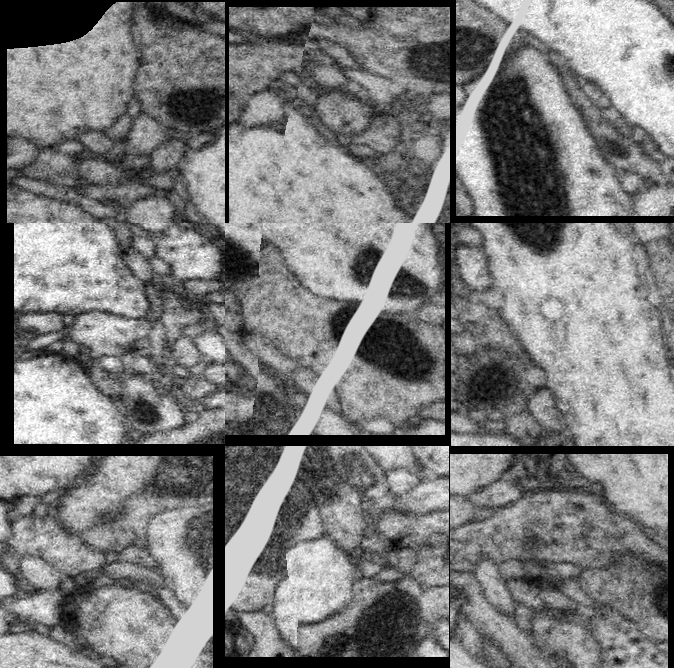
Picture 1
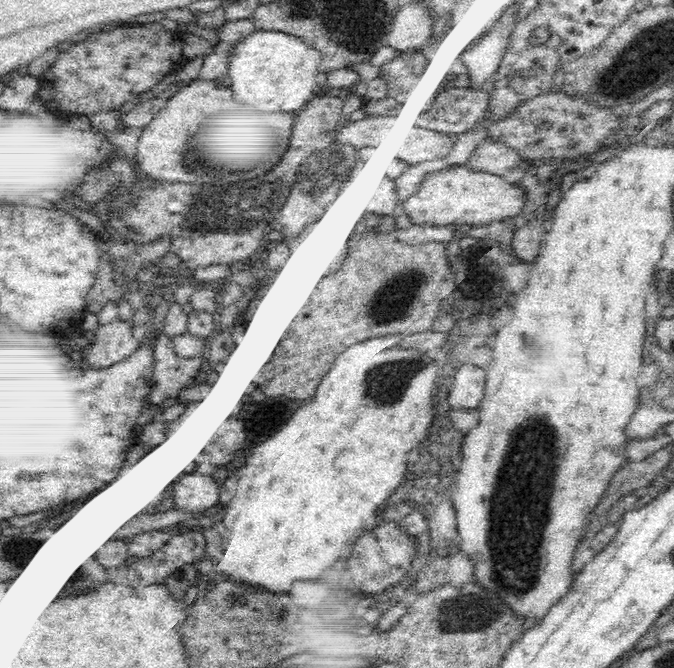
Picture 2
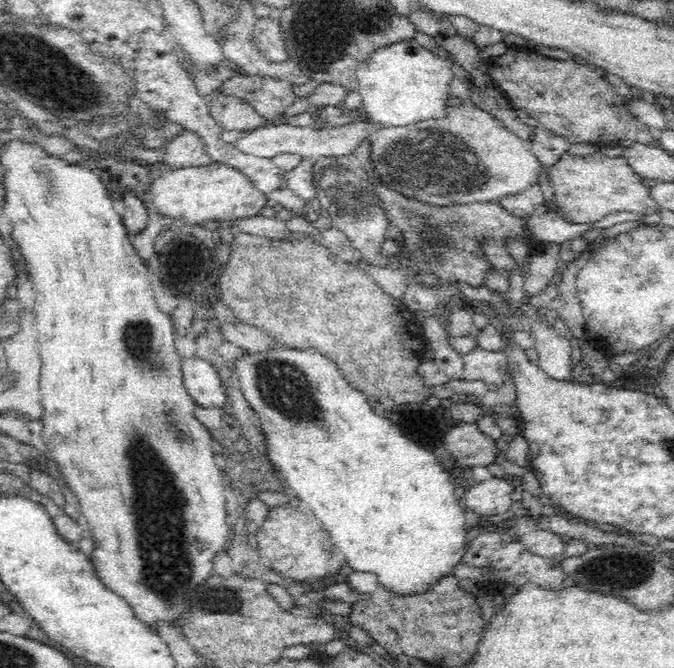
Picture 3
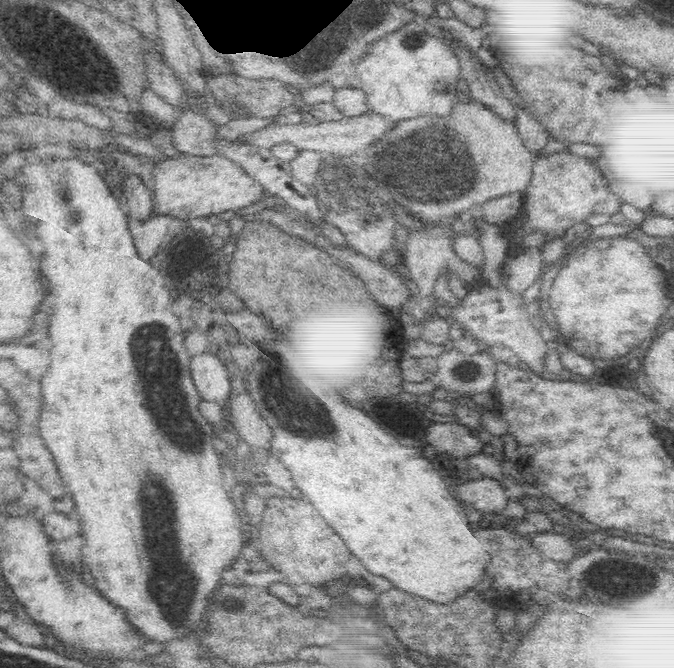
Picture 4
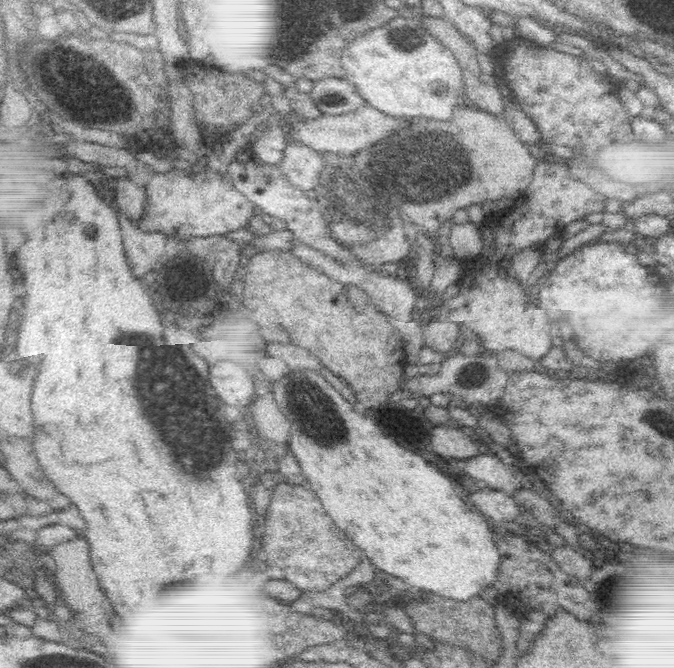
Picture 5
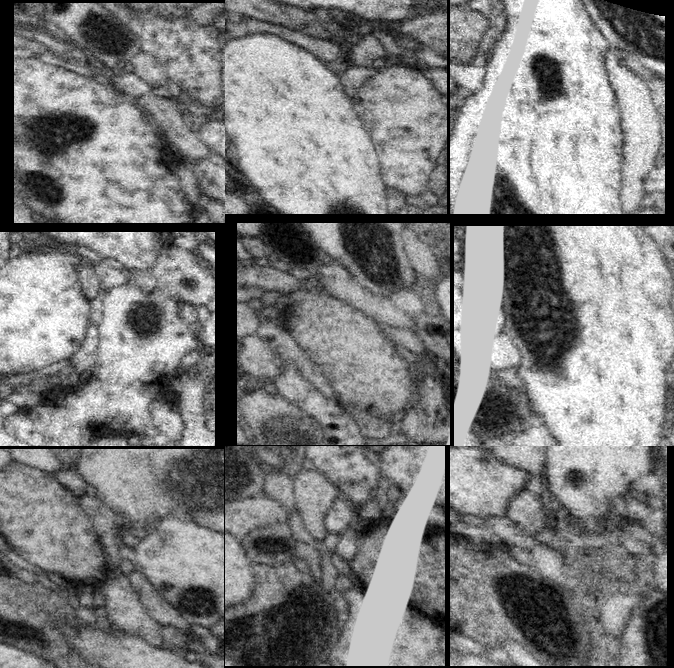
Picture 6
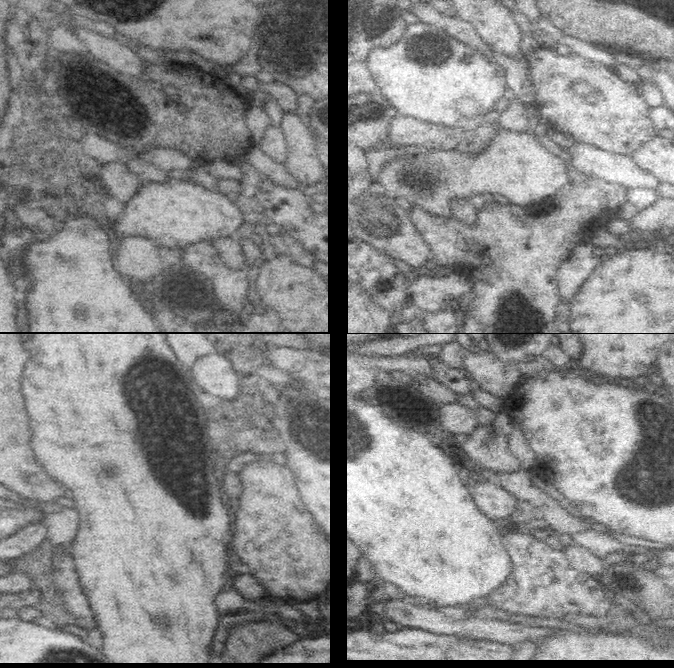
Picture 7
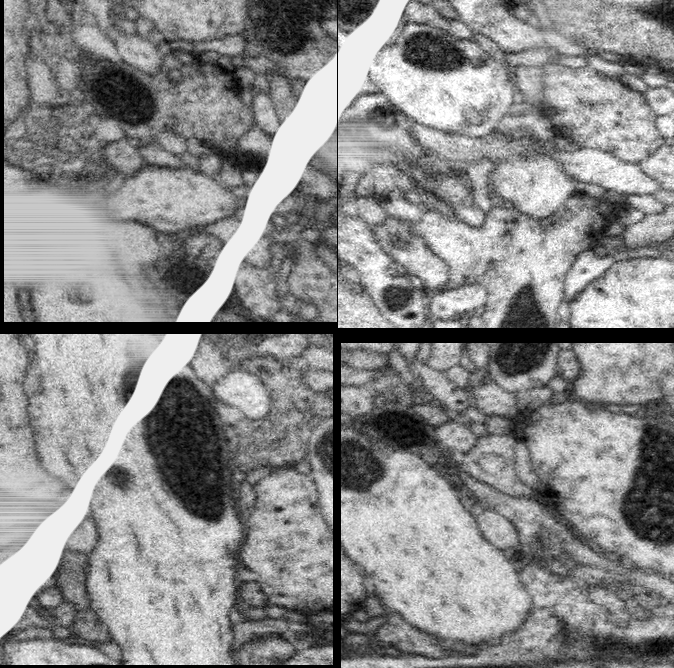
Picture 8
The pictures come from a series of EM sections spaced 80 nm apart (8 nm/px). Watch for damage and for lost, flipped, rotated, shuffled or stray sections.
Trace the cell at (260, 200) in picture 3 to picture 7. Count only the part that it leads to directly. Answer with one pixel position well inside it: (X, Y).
(174, 213)

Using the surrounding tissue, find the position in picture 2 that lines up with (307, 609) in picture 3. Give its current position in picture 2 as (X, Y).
(370, 627)

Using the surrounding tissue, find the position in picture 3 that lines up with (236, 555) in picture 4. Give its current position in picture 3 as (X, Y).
(231, 556)

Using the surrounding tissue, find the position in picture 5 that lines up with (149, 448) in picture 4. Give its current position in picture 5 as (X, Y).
(158, 455)

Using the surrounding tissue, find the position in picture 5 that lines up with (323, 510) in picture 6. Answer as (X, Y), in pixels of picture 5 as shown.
(285, 145)

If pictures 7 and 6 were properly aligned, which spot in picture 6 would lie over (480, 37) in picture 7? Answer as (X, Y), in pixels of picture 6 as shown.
(142, 603)

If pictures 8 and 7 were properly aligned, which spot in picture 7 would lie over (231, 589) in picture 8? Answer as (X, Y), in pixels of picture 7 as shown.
(219, 582)

